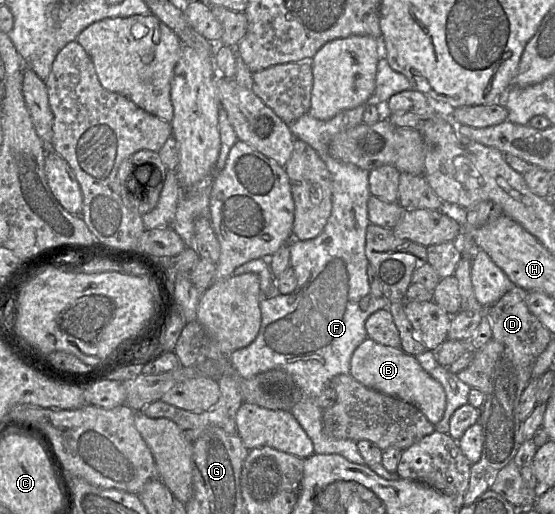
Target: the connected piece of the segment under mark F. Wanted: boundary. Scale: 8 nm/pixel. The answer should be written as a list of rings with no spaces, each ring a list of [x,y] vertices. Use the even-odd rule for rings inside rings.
[[[380,58],[377,64],[375,78],[375,90],[365,104],[356,108],[343,110],[329,120],[319,120],[312,117],[309,113],[302,115],[299,119],[289,125],[295,139],[302,140],[313,147],[321,159],[327,165],[332,177],[332,209],[322,232],[310,240],[294,239],[289,242],[290,264],[294,269],[297,286],[289,294],[278,294],[273,297],[263,297],[263,293],[268,289],[274,280],[274,276],[268,265],[262,258],[252,259],[237,268],[233,274],[240,275],[252,272],[260,279],[260,289],[262,298],[260,300],[261,326],[257,337],[248,346],[237,349],[229,355],[232,365],[238,374],[243,378],[253,376],[271,370],[281,369],[289,374],[302,391],[302,398],[290,410],[292,415],[298,420],[309,438],[313,442],[315,454],[339,454],[352,463],[366,465],[361,456],[357,442],[350,439],[334,439],[328,436],[323,429],[321,409],[317,404],[317,398],[329,386],[330,380],[339,374],[349,374],[350,361],[353,352],[367,338],[365,322],[370,315],[378,310],[388,307],[389,302],[382,297],[375,297],[371,291],[367,278],[367,268],[369,261],[365,254],[366,229],[370,224],[368,219],[368,199],[371,196],[369,189],[369,171],[358,168],[352,164],[345,164],[334,160],[328,154],[328,144],[336,134],[361,124],[363,112],[366,106],[375,105],[388,99],[399,92],[411,89],[408,79],[391,69],[385,58]],[[362,298],[369,299],[365,310],[361,309],[359,302]]]

